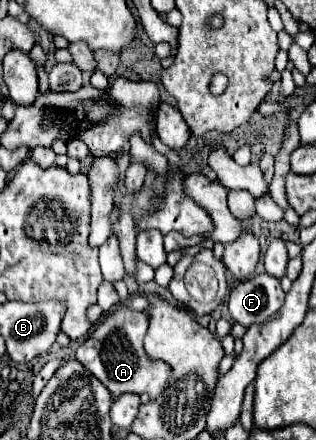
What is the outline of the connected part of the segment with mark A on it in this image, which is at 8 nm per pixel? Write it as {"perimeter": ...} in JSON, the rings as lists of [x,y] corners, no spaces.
{"perimeter":[[[125,307],[109,315],[75,351],[75,359],[85,365],[117,399],[123,393],[145,395],[155,399],[163,393],[163,385],[169,379],[169,367],[161,361],[149,361],[143,351],[143,337],[147,333],[147,313],[129,311]]]}

